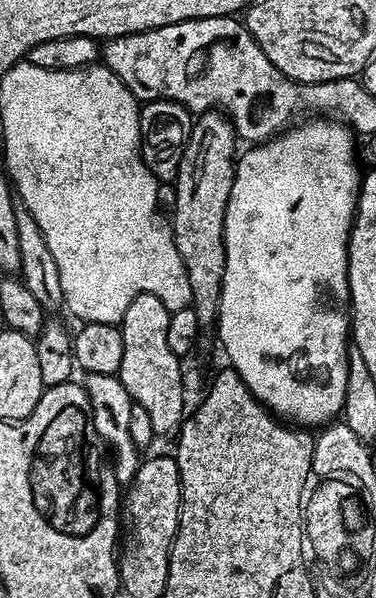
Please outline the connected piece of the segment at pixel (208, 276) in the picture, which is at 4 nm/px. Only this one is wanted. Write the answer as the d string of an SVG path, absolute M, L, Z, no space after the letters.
M216 108L197 113L174 183L177 202L170 210L172 239L178 248L178 256L182 256L186 276L190 276L191 309L196 311L202 324L215 323L220 313L220 290L224 287L226 268L224 221L236 175L236 145L236 129L227 114Z

